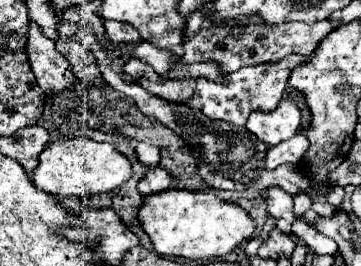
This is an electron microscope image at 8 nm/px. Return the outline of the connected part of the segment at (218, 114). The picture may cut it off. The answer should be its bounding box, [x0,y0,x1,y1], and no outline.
[187,54,307,126]

